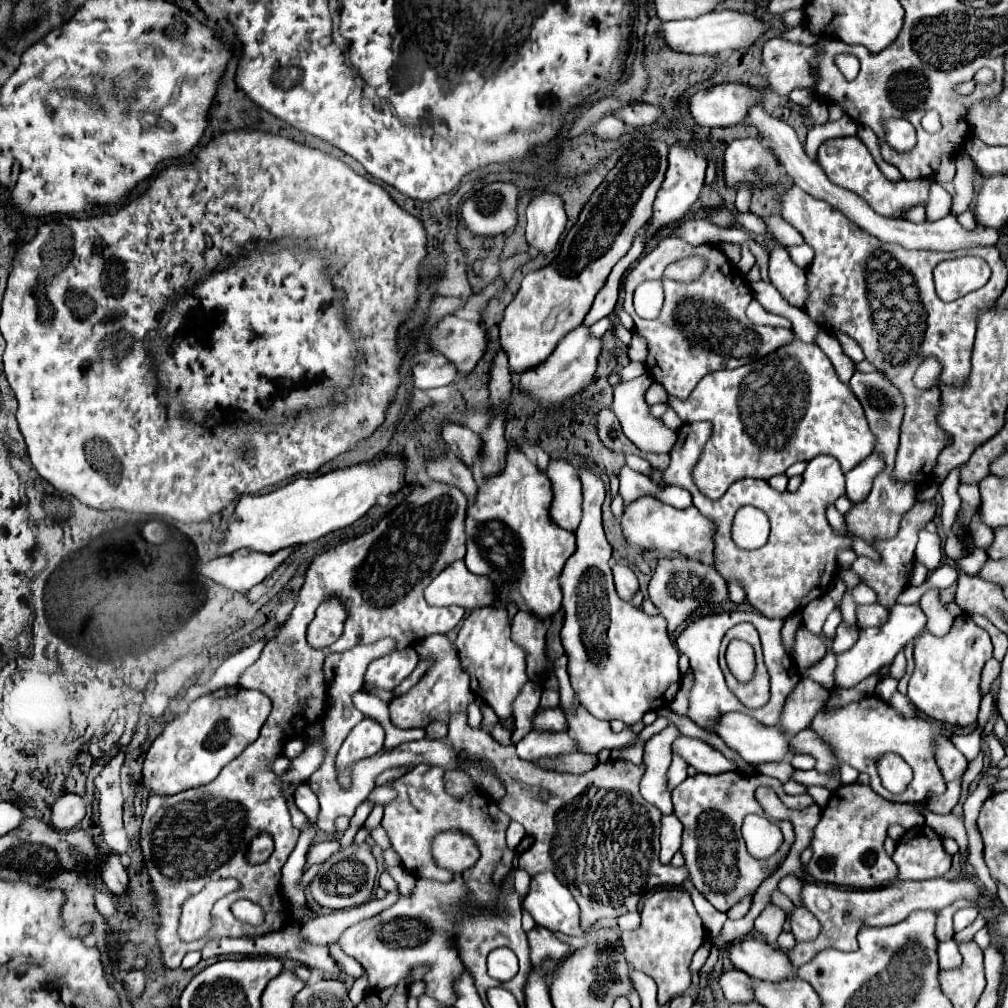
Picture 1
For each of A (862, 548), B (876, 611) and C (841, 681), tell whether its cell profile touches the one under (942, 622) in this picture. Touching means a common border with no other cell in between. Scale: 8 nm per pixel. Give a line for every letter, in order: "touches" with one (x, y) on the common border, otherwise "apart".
A: apart
B: apart
C: touches (924, 614)

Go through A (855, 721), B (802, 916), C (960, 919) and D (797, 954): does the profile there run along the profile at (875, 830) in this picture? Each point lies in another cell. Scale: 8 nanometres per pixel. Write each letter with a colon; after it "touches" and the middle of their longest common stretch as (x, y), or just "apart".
A: touches (910, 801)
B: apart
C: apart
D: touches (852, 887)

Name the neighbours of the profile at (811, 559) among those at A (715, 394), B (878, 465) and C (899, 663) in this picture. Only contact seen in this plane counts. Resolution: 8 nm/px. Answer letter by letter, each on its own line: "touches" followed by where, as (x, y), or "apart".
A: touches (699, 460)
B: touches (845, 484)
C: apart

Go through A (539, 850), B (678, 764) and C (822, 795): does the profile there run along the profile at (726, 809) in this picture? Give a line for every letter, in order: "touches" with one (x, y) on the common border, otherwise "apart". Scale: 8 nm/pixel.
A: touches (687, 871)
B: touches (680, 783)
C: touches (810, 795)

